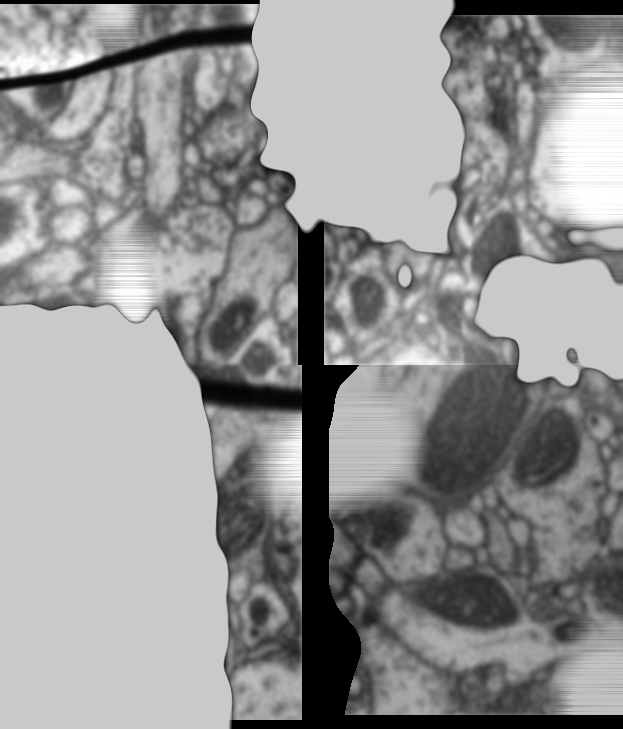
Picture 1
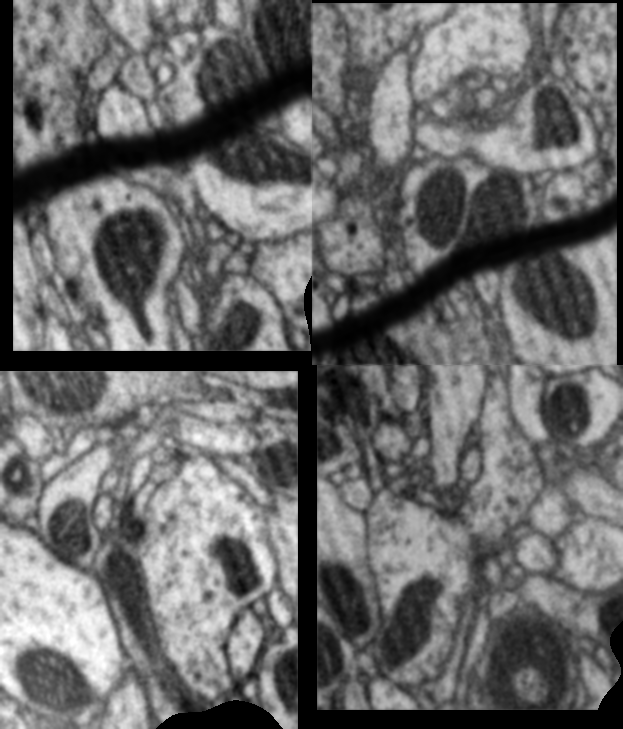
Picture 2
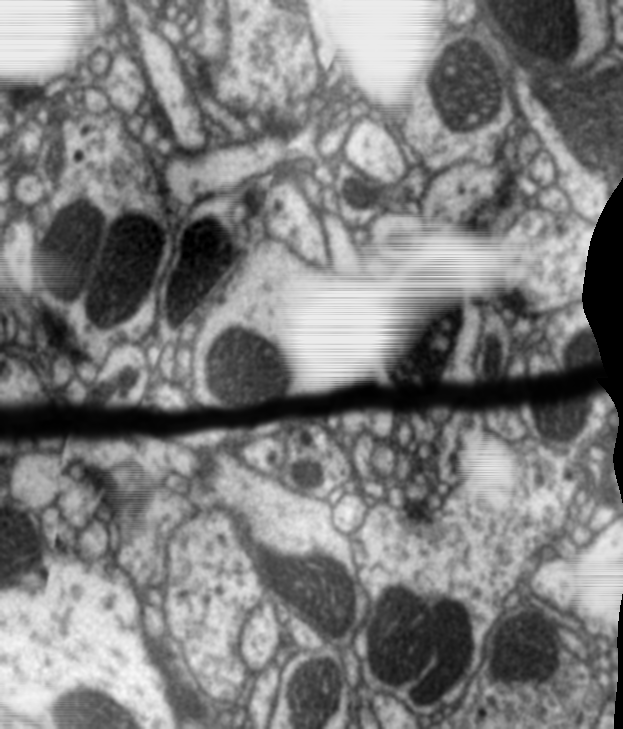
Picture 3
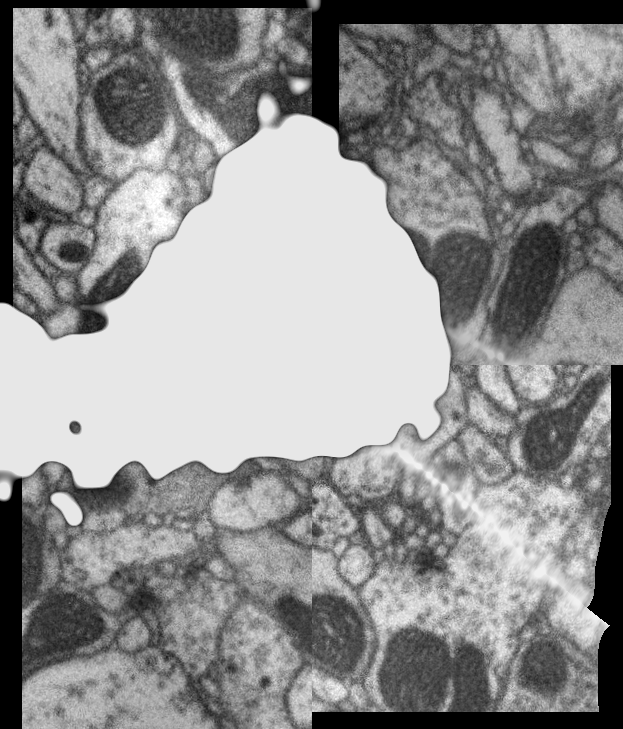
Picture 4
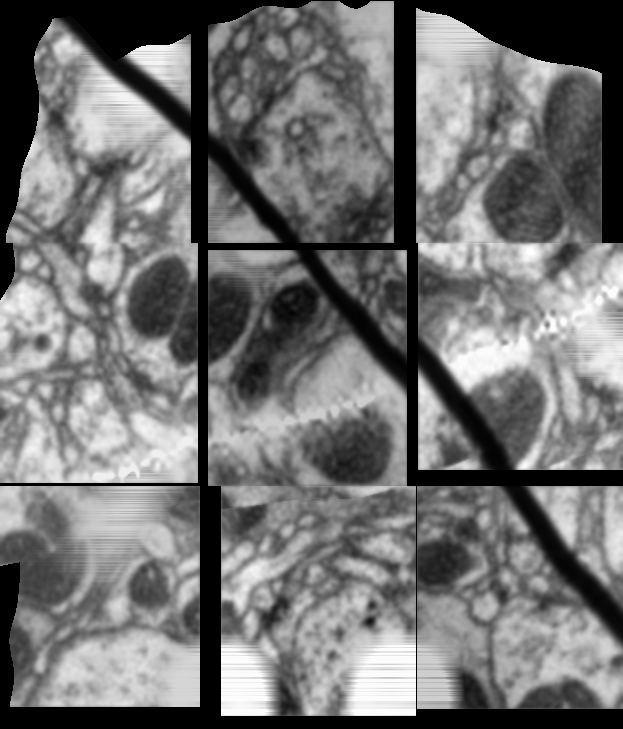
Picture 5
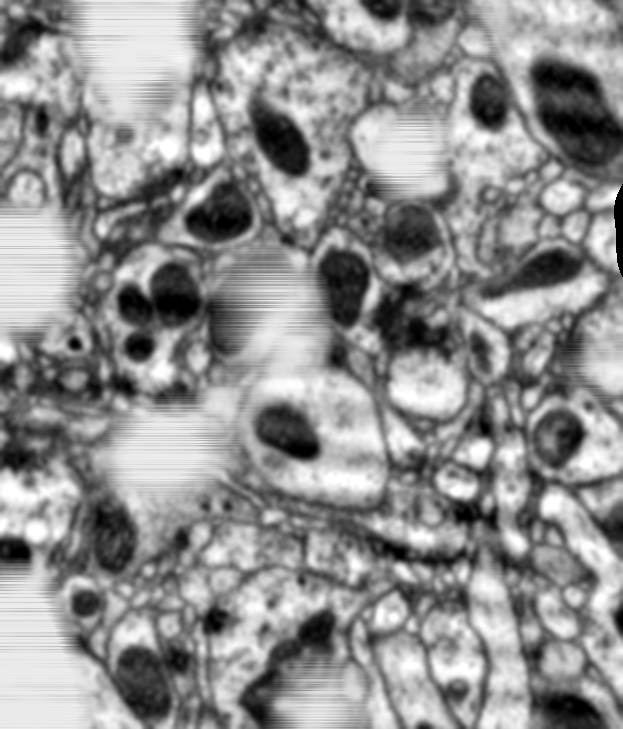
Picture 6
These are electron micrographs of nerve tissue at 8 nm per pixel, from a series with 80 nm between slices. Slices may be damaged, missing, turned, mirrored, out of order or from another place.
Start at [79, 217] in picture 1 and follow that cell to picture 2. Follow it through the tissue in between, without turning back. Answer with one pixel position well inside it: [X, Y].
[535, 554]

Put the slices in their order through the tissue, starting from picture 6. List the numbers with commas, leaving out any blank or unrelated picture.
6, 1, 2, 5, 3, 4

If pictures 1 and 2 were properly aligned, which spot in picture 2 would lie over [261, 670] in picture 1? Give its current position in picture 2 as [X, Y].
[6, 529]

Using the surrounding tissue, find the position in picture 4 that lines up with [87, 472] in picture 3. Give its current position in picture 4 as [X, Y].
[128, 577]

